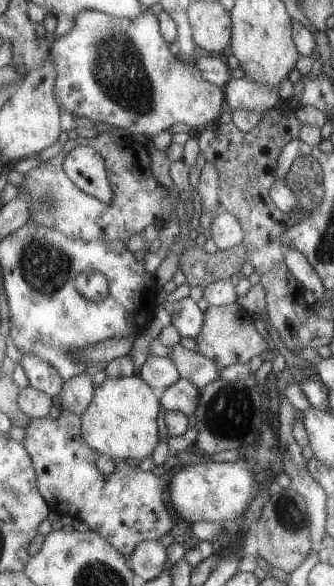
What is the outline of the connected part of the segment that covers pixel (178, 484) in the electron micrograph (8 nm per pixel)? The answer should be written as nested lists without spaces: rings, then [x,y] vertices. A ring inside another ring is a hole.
[[[244,461],[204,462],[179,467],[171,474],[170,491],[174,511],[191,524],[196,522],[236,521],[246,510],[256,493],[254,472]]]

